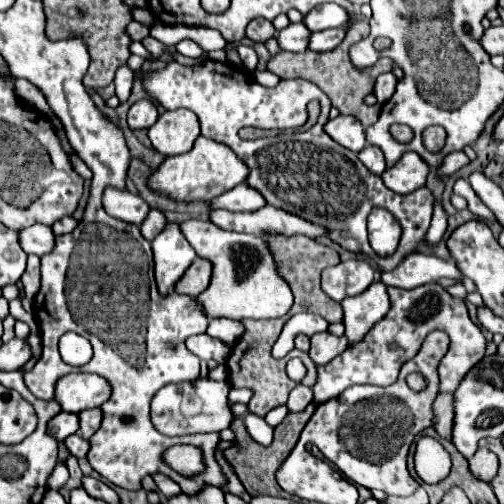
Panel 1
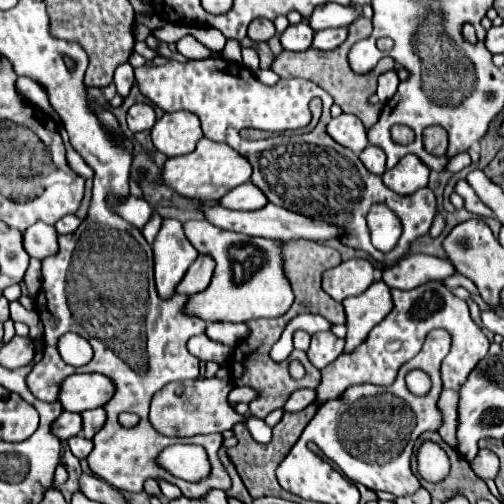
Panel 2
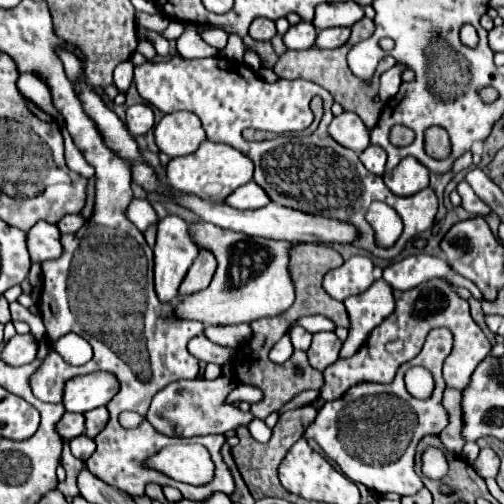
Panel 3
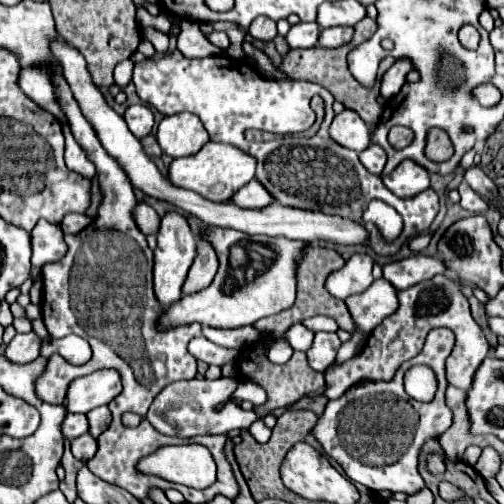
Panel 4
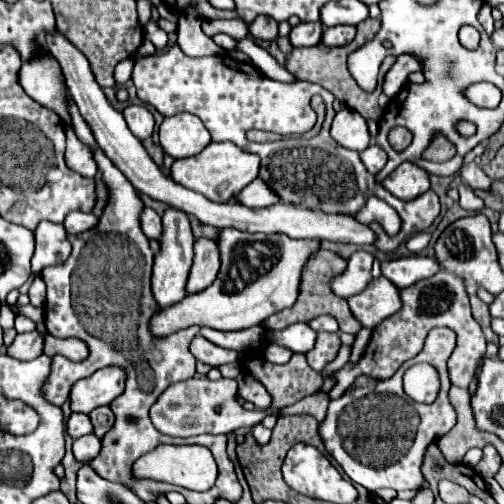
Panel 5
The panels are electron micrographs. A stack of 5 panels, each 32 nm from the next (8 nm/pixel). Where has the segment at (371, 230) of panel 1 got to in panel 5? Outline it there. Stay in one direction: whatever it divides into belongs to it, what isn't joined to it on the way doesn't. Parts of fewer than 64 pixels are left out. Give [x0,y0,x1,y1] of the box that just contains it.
[356,196,402,236]

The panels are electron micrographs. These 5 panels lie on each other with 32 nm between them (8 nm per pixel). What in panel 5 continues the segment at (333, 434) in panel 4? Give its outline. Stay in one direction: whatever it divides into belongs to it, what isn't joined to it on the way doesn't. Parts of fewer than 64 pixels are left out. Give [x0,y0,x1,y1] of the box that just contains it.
[318,328,456,492]

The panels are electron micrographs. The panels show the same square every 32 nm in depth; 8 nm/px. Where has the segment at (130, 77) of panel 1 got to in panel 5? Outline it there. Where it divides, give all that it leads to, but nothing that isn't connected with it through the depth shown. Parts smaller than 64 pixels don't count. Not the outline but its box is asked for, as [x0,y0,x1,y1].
[114,58,134,84]

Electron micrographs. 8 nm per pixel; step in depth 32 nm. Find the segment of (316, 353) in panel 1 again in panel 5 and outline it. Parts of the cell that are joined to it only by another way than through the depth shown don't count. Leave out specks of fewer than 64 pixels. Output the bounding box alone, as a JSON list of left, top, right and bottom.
[306,332,342,372]

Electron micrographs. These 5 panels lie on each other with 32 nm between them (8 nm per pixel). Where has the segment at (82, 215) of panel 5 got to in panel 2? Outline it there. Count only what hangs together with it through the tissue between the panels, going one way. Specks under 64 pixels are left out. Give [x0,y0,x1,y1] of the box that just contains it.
[54,216,80,234]

